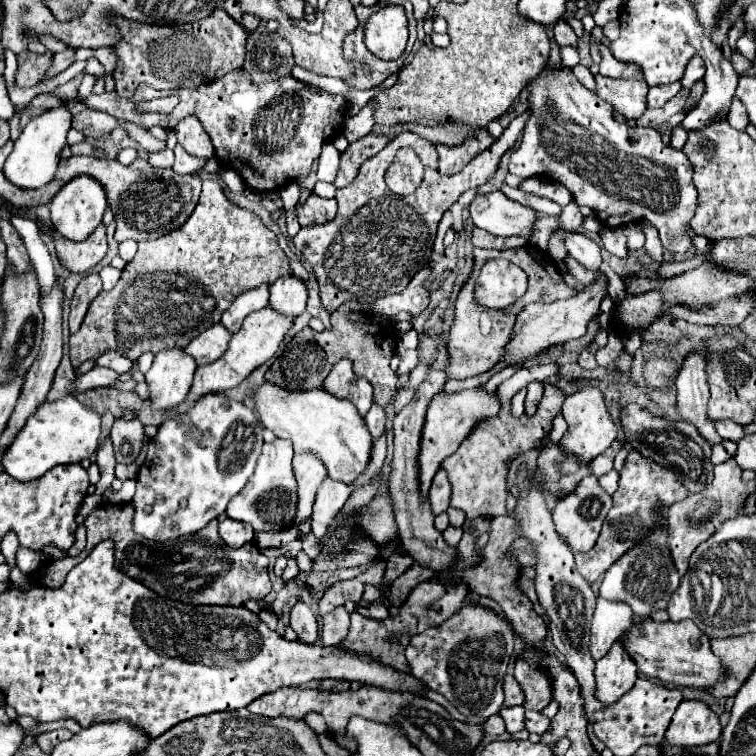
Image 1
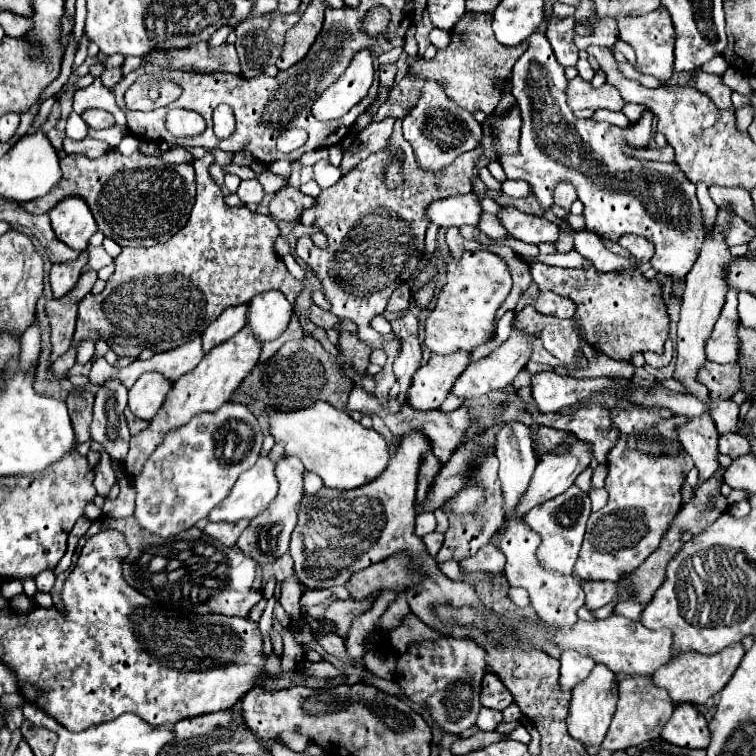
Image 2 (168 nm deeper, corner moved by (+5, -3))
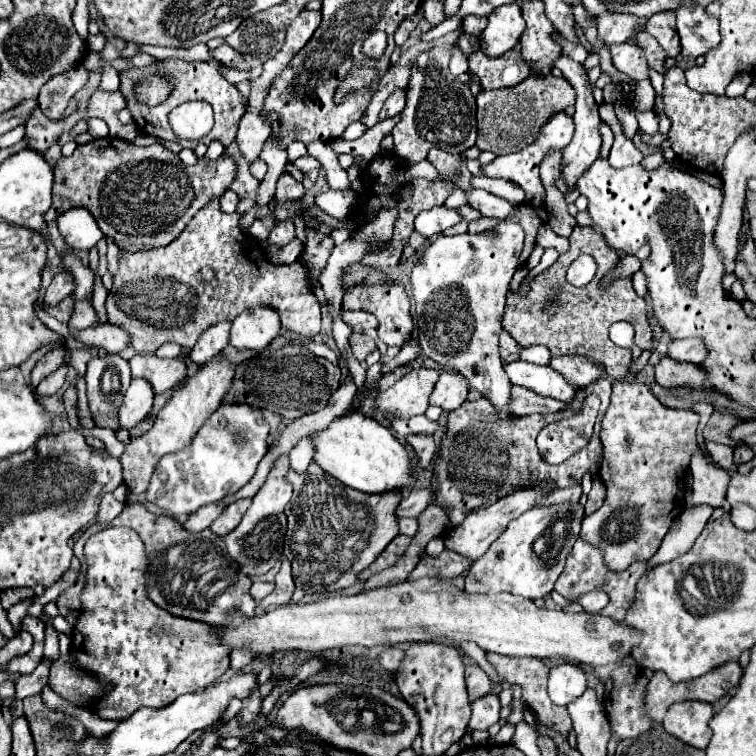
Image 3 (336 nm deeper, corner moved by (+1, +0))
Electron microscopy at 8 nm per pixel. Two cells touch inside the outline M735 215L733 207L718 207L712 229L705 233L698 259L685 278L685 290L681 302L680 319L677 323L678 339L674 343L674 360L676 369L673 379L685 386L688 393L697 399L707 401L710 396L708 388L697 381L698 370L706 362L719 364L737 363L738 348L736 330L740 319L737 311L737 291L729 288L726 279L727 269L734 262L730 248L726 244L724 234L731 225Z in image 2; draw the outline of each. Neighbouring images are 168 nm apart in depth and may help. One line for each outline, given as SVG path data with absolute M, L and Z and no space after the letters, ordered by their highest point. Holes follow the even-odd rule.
M729 205L718 207L716 223L712 225L712 229L708 233L705 233L705 240L702 242L698 259L685 278L686 285L682 295L681 310L679 311L680 319L677 323L678 339L674 343L676 369L673 379L684 385L689 394L702 401L707 401L710 392L696 379L698 370L702 369L703 364L706 364L704 342L707 341L717 323L717 319L719 319L729 290L726 274L728 267L731 267L735 258L730 254L730 248L726 244L724 234L731 225L733 215L735 215L733 207Z
M729 288L719 319L707 341L704 342L706 362L737 363L739 342L737 342L736 330L739 324L737 291Z

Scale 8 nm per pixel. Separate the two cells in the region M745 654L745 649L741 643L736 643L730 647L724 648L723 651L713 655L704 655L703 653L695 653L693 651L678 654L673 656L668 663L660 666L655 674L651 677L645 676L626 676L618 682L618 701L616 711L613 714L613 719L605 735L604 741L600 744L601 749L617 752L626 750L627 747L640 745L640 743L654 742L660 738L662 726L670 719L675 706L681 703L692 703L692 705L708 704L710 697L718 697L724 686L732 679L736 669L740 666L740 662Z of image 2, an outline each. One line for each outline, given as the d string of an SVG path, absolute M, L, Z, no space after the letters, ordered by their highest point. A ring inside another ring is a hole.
M736 643L730 647L724 648L723 651L713 655L704 655L693 651L673 656L668 663L660 666L655 674L652 674L651 681L655 687L666 690L672 704L678 706L681 703L692 703L692 705L708 704L710 697L718 697L724 686L732 679L736 669L745 654L745 649L741 643Z
M626 676L618 682L618 701L613 719L600 744L601 749L617 752L640 743L654 742L660 738L662 726L670 719L675 705L672 704L668 692L655 687L651 677Z

